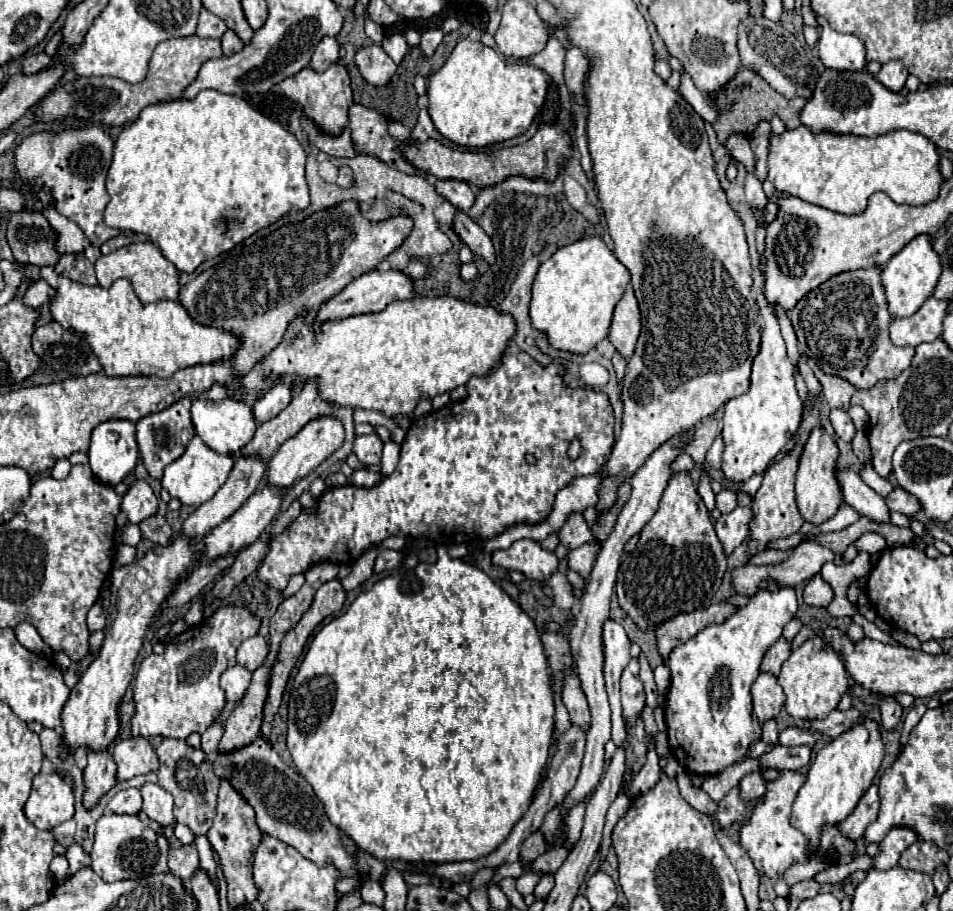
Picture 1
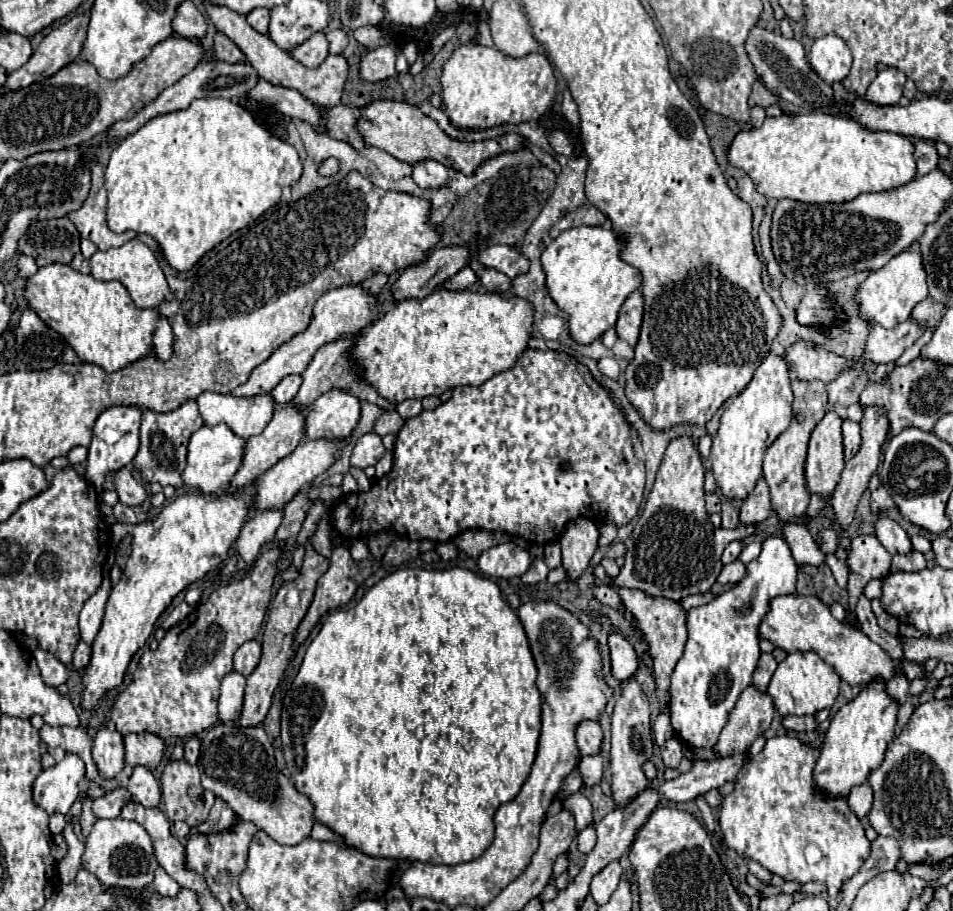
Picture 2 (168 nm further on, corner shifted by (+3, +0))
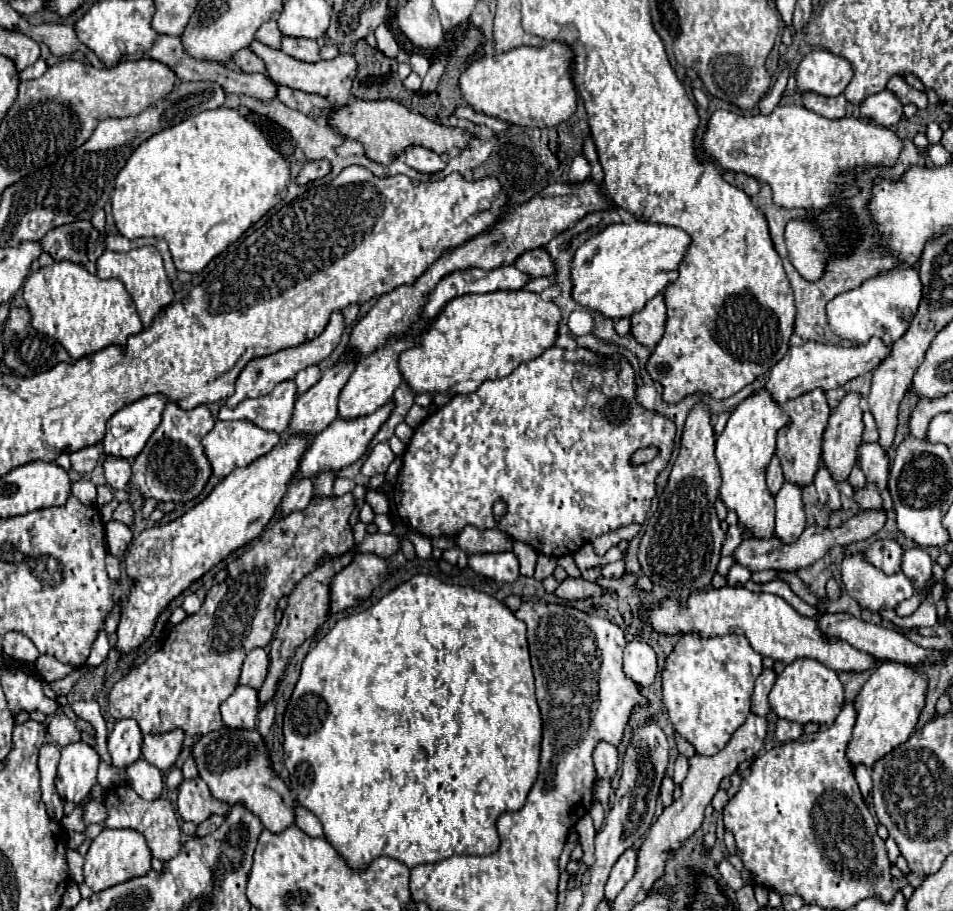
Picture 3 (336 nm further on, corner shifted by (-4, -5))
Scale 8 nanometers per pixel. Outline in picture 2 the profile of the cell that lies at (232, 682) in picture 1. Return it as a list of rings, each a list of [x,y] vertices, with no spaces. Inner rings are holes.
[[[229,672],[221,680],[221,696],[219,696],[219,718],[221,722],[235,722],[239,718],[243,706],[243,690],[245,676],[239,672]]]

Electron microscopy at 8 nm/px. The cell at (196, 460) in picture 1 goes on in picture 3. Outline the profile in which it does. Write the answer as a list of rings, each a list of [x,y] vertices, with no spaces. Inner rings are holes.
[[[238,419],[238,421],[216,421],[214,429],[202,439],[204,451],[206,451],[208,461],[212,465],[212,471],[220,479],[224,479],[226,475],[230,475],[234,467],[246,467],[246,465],[250,465],[258,457],[266,455],[278,443],[280,443],[280,435],[278,433],[266,431],[266,429],[258,427],[258,425],[254,425],[252,421],[246,421],[246,419]]]

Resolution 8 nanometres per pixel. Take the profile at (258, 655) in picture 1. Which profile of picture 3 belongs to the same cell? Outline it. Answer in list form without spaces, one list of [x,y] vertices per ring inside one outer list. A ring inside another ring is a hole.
[[[252,649],[242,665],[240,685],[248,685],[252,689],[260,689],[268,673],[268,653],[264,649]]]

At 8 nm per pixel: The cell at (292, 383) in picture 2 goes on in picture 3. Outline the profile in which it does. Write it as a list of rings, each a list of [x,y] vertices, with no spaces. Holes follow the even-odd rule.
[[[310,365],[310,367],[302,369],[302,371],[296,375],[296,379],[294,379],[296,385],[298,385],[298,393],[300,393],[300,395],[306,393],[314,383],[320,381],[320,377],[322,377],[322,371],[320,371],[318,365]]]

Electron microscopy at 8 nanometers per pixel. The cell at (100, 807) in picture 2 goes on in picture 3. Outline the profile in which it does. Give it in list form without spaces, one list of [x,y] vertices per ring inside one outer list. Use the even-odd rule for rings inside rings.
[[[90,799],[84,803],[84,825],[90,823],[102,823],[106,819],[106,809],[102,809],[102,803],[98,803],[96,799]]]

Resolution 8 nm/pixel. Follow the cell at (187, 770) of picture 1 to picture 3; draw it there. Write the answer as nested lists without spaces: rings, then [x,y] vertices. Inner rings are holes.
[[[200,777],[184,781],[178,787],[178,813],[184,821],[198,825],[210,815],[226,815],[228,811],[230,805],[214,799],[208,791],[208,785]]]

